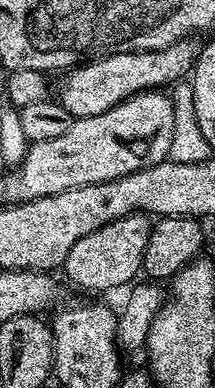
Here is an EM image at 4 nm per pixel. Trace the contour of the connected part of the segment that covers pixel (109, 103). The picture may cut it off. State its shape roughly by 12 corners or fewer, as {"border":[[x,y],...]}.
{"border":[[186,38],[158,52],[116,52],[74,67],[59,102],[94,116],[190,75]]}

